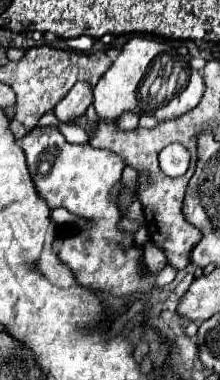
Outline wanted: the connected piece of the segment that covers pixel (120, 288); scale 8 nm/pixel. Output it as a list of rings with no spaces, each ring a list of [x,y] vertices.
[[[54,126],[30,130],[22,138],[22,150],[26,152],[36,190],[48,202],[48,206],[64,206],[68,212],[88,220],[88,228],[80,230],[80,234],[70,240],[74,248],[66,242],[64,250],[60,250],[60,258],[76,272],[82,286],[128,298],[166,286],[176,278],[178,272],[170,264],[166,264],[158,274],[152,274],[146,264],[142,264],[144,250],[134,244],[132,234],[120,234],[118,230],[120,212],[108,196],[110,188],[120,180],[122,168],[126,166],[118,154],[92,148],[90,144],[70,144]]]

